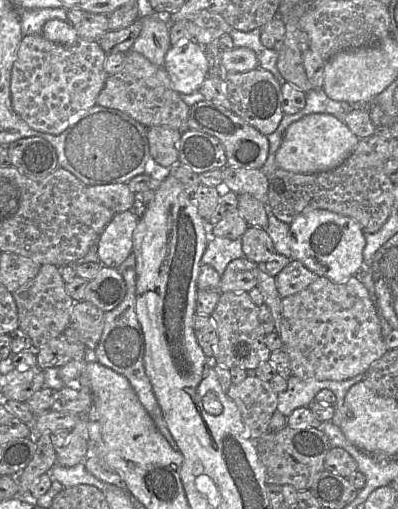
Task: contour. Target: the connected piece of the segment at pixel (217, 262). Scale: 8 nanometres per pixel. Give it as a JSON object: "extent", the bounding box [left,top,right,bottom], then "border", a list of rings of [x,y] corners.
{"extent":[201,237,243,275],"border":[[[214,237],[208,241],[201,263],[211,265],[222,275],[228,263],[243,257],[241,239],[230,240],[228,238]]]}

